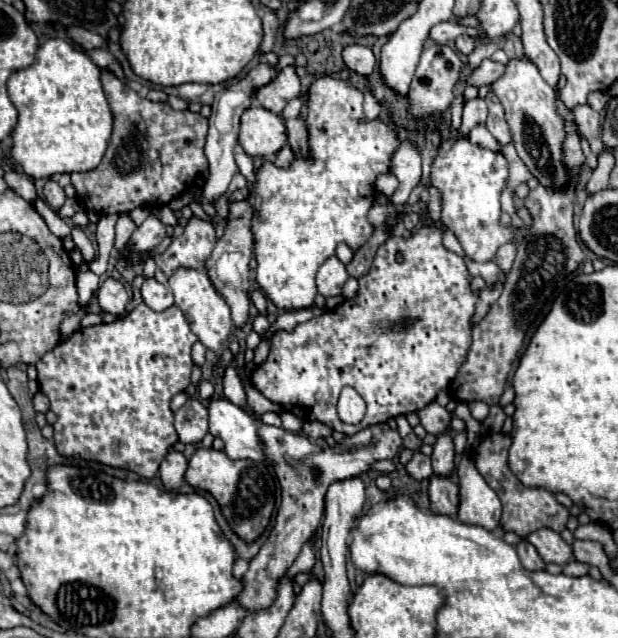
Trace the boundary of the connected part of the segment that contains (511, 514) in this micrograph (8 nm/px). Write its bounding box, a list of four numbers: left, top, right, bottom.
[475,432,569,536]

